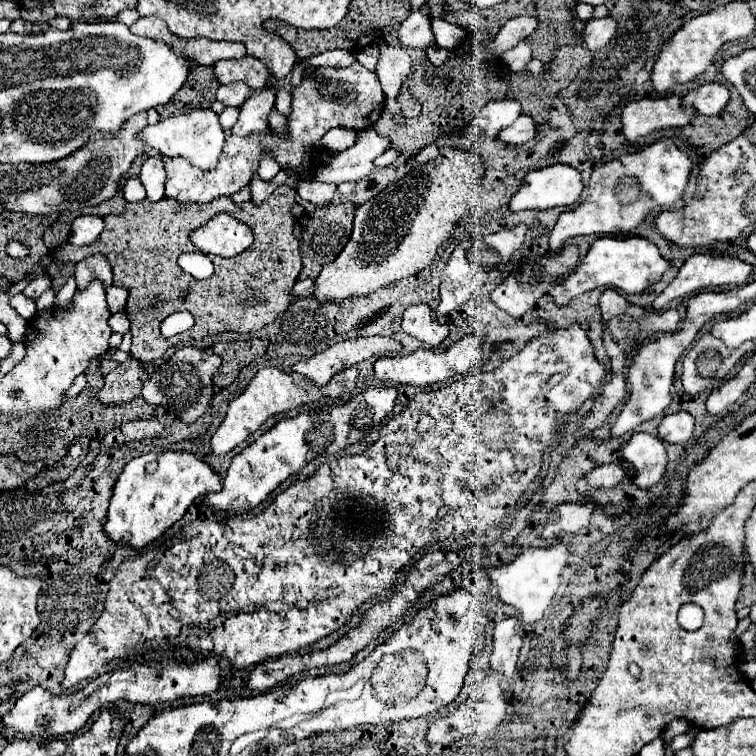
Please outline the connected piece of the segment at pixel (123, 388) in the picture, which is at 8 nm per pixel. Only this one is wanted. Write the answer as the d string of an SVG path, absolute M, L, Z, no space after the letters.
M136 359L118 365L112 373L104 377L104 387L98 391L98 401L104 405L120 405L134 401L148 375Z

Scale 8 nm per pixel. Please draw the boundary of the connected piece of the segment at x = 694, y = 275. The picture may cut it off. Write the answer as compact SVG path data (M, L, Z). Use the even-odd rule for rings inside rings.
M692 255L686 259L684 267L678 271L676 279L654 299L652 307L656 311L662 311L668 307L668 303L674 303L674 301L684 301L686 297L694 295L696 291L702 291L702 289L722 289L722 287L740 287L740 285L746 285L750 281L750 275L752 275L752 265L740 261L740 259L734 259L734 257L716 257L716 255Z

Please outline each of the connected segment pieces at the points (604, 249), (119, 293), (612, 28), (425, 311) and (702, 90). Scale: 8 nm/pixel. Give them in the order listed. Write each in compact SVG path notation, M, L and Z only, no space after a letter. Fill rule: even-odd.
M600 237L592 243L590 251L586 253L584 261L576 267L576 271L562 283L554 285L550 289L550 295L554 297L558 307L566 307L574 297L588 293L592 289L616 289L622 293L642 293L652 283L660 281L664 271L670 267L670 263L660 255L658 247L642 237L626 237L626 239L614 239L614 237Z
M114 285L106 289L106 300L112 314L123 311L127 303L128 291L124 287Z
M606 17L606 19L590 19L584 27L584 43L588 51L598 51L602 49L616 33L616 21Z
M420 303L420 305L412 305L404 311L402 315L402 329L416 337L418 341L422 341L426 347L434 349L438 347L446 337L448 337L448 325L438 323L432 313L430 307Z
M720 83L702 85L702 87L690 91L688 95L682 97L684 105L692 105L698 113L710 115L710 117L712 115L720 115L722 109L728 105L728 99L730 99L730 93Z

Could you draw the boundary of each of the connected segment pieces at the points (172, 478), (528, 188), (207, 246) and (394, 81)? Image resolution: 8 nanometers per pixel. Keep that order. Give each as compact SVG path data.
M184 451L146 453L126 463L122 475L114 483L104 533L116 545L142 549L180 521L186 509L200 497L220 491L220 477L200 457Z
M550 165L538 171L530 171L518 193L510 199L510 211L526 209L552 209L572 207L582 193L580 173L570 165Z
M220 213L212 217L208 223L194 229L190 233L190 241L198 251L206 255L232 257L246 251L252 245L254 233L246 223L226 213Z
M379 47L382 57L376 66L378 81L386 99L396 99L402 83L412 71L412 61L406 49L402 47Z

